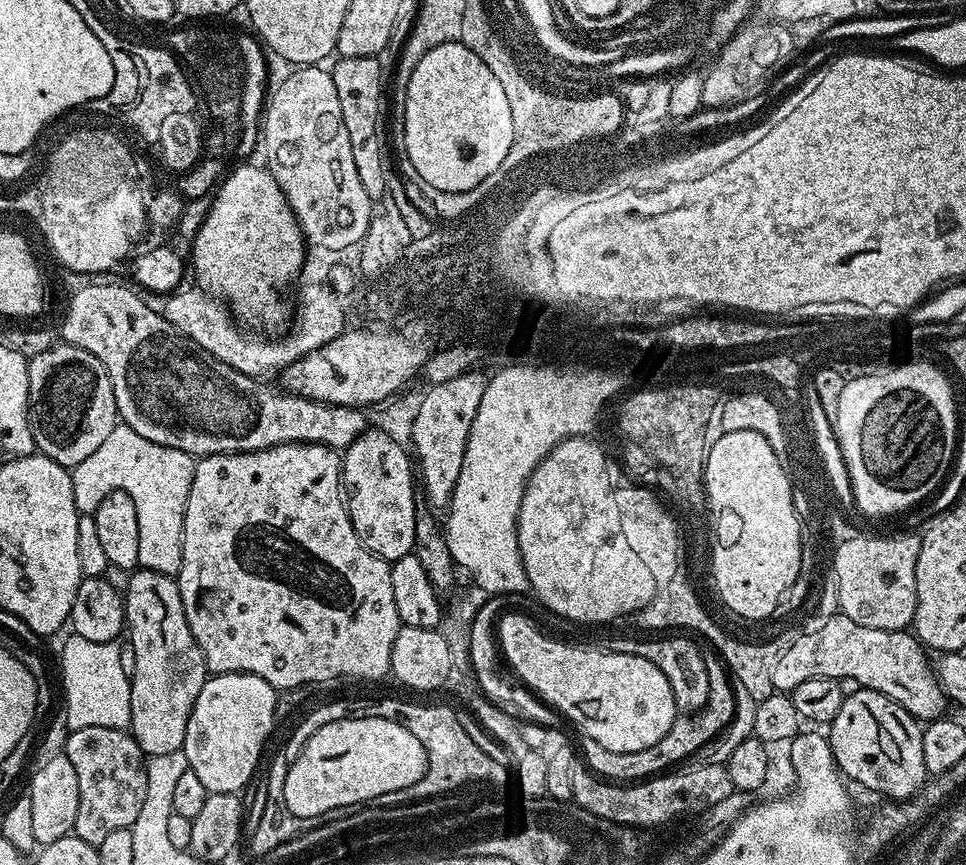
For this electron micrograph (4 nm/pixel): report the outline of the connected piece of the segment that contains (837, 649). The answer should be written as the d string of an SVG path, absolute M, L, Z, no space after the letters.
M842 614L832 616L819 625L817 632L801 631L794 646L783 655L775 667L775 691L791 693L806 678L825 676L831 680L854 678L864 688L886 694L898 702L911 716L921 722L943 717L946 697L936 676L930 656L911 631L891 632L858 626L854 618Z

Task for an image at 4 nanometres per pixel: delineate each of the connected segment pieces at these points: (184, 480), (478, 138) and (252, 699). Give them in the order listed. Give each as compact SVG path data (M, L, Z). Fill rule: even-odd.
M120 422L86 462L78 462L78 466L71 469L74 502L81 514L92 514L106 494L130 494L130 498L134 498L134 510L138 512L137 565L175 577L182 566L186 498L195 469L192 454L150 442Z
M457 42L434 46L434 50L430 50L430 54L426 54L426 58L418 62L418 66L414 66L414 74L410 74L410 82L402 90L402 96L404 96L404 152L408 155L413 170L421 176L419 179L425 184L434 186L439 192L471 192L479 189L489 180L490 174L502 164L506 154L510 154L510 146L514 142L514 118L506 90L502 90L502 82L494 78L490 66L486 66L486 62L482 62L482 58L478 58L478 54L474 54L474 50L470 50L465 44Z
M222 672L213 675L204 683L198 694L198 702L194 702L190 722L186 726L182 751L186 754L190 771L198 774L208 793L239 793L240 787L251 778L252 771L260 760L260 751L268 740L268 731L274 726L277 693L277 689L272 688L270 682L251 676L248 672Z

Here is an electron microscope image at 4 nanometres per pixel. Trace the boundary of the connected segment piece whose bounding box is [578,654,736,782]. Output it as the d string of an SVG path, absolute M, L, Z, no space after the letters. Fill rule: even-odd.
M708 654L705 655L704 661L706 674L710 674L710 698L706 698L706 706L702 706L702 710L698 710L693 716L677 715L668 733L658 738L654 746L646 746L646 750L633 752L606 750L598 742L594 742L594 738L584 736L578 748L589 769L609 782L643 782L683 765L689 758L695 757L698 749L716 739L732 721L736 696L732 693L733 681L730 679L729 670L721 657Z

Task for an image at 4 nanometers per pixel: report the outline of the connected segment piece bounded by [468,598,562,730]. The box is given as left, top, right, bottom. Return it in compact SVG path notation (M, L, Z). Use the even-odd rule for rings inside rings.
M488 598L475 609L470 621L472 633L468 636L468 656L472 659L472 672L480 683L479 691L500 708L506 715L512 716L517 722L527 722L540 728L556 730L562 724L561 717L555 708L544 703L539 696L533 694L523 683L511 684L500 677L500 668L496 665L498 660L498 621L505 611L500 598Z

